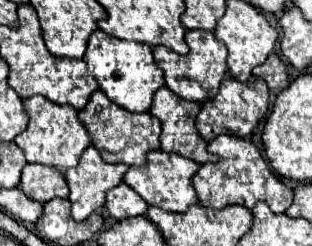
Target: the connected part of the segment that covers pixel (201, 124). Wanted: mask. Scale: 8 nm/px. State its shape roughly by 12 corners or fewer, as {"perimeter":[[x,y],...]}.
{"perimeter":[[260,77],[224,79],[200,107],[204,141],[246,137],[266,117],[270,93]]}

